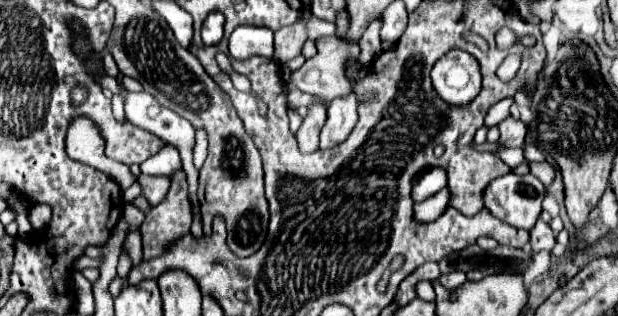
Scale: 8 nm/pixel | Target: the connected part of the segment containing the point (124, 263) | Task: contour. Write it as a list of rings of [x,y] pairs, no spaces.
[[[121,248],[121,256],[119,256],[119,264],[117,264],[117,274],[125,280],[129,270],[131,270],[131,258],[129,258],[129,252],[127,252],[125,248]]]

